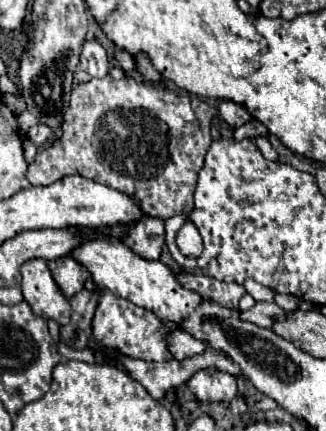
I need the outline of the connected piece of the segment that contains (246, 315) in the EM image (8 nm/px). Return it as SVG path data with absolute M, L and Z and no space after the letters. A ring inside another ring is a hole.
M258 302L254 308L250 308L246 312L240 312L240 316L242 316L242 320L260 324L264 328L270 328L272 326L272 316L284 316L284 310L278 304Z

